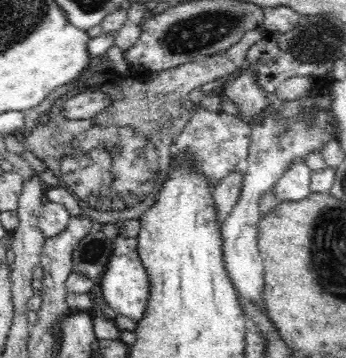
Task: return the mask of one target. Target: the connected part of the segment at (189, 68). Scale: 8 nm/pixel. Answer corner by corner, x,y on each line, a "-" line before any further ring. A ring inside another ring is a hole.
266,27
249,30
230,48
220,51
211,57
196,62
185,62
183,65
163,70
151,77
142,73
129,72
127,75
117,73
114,69
99,72
90,76
85,83
80,83
66,97
80,94
85,89
98,89
110,97
112,104
98,112
96,116
84,120
70,120
62,115
65,97
56,99
49,110
48,124
38,124
30,134
24,137
24,149
32,152
40,159
46,168
52,170
58,178
58,186
71,190
78,198
78,204
84,215
102,225
125,220
140,220
140,216
148,210
156,200
156,194
161,189
170,171
170,147
182,128
190,120
195,111
195,104
190,99
191,90
212,80
226,77
245,64
246,54
251,46
268,32

